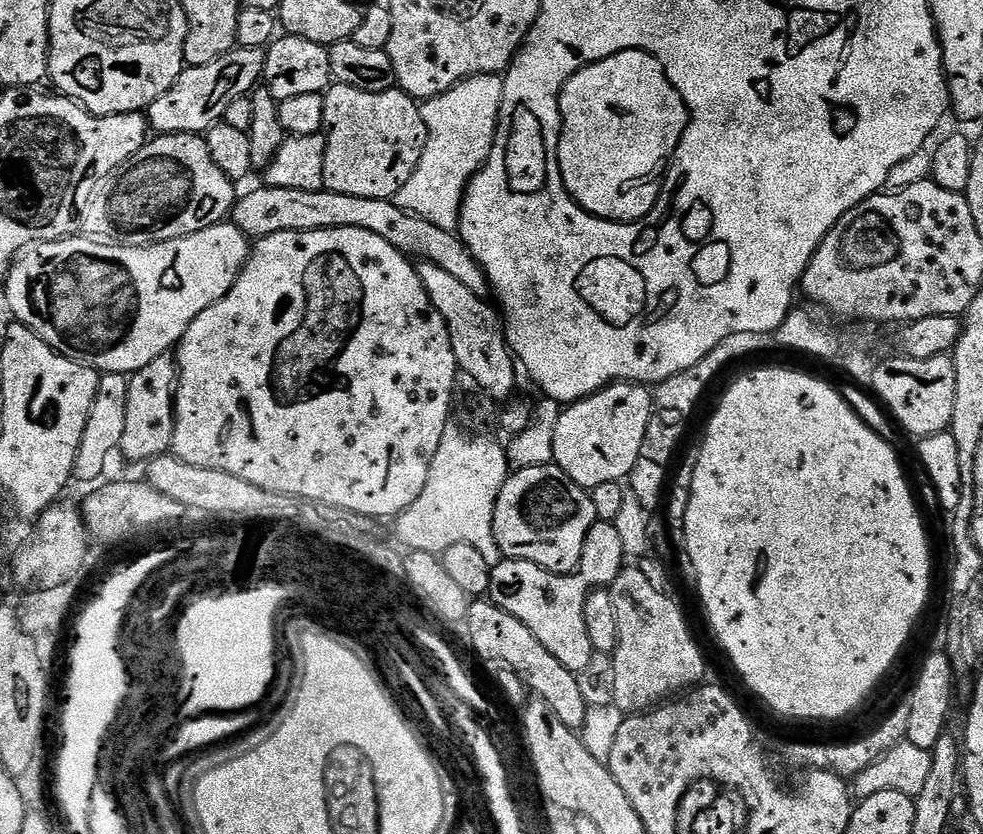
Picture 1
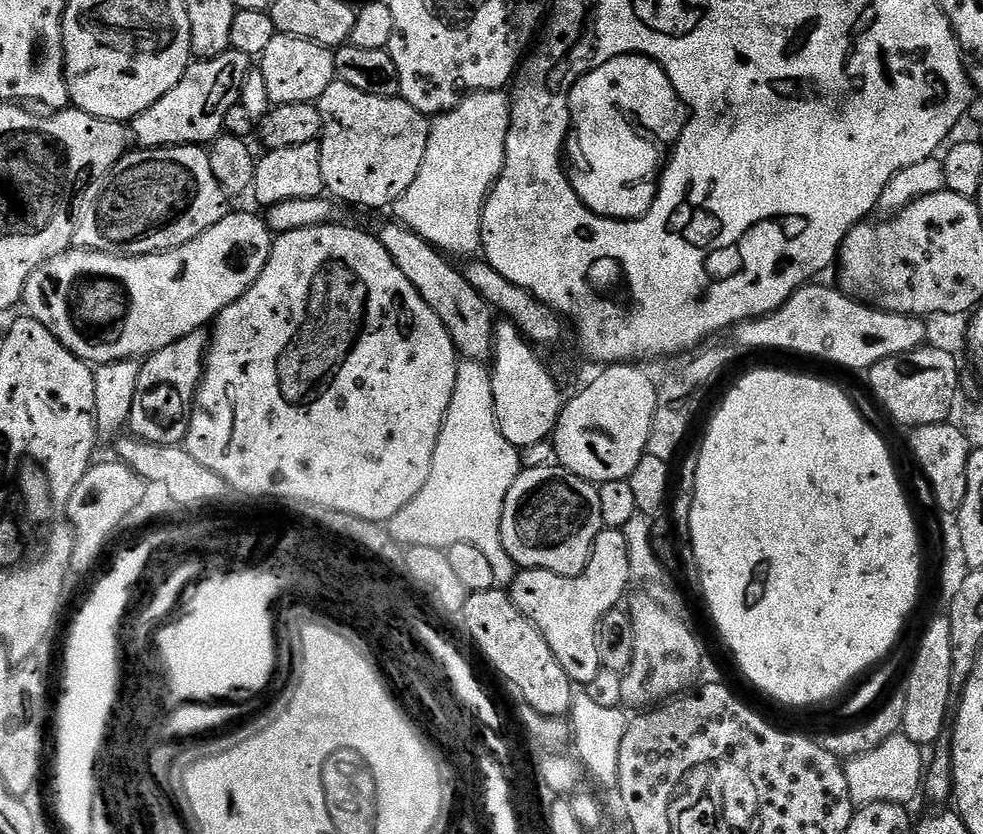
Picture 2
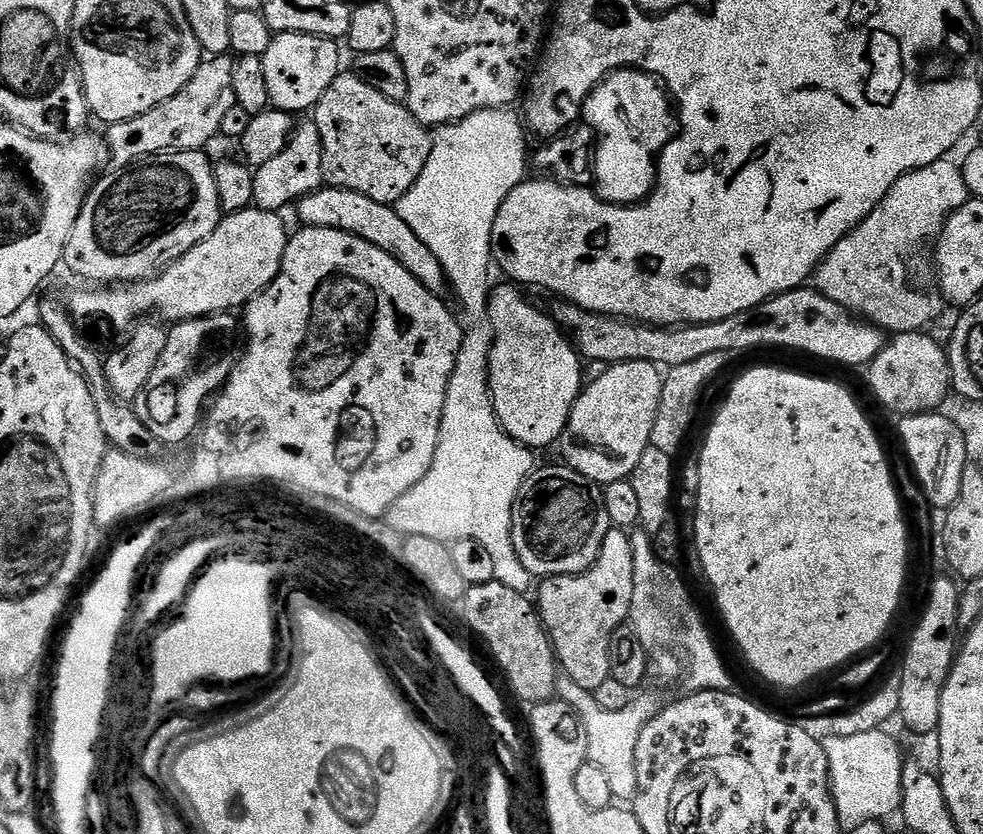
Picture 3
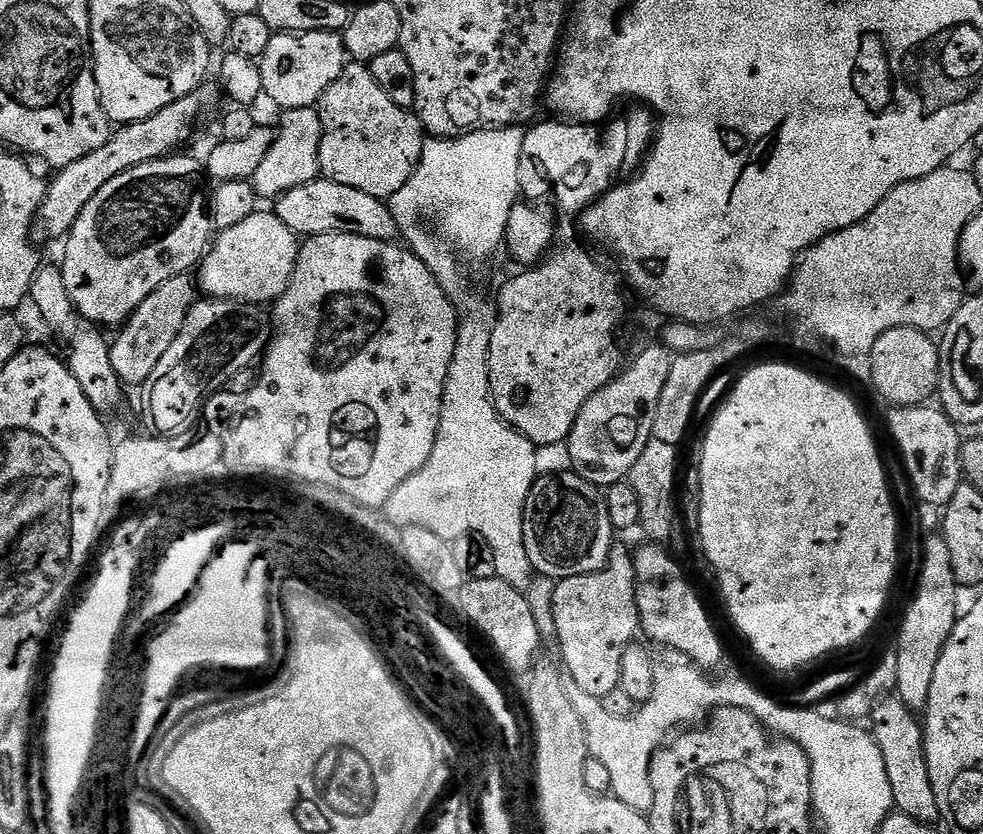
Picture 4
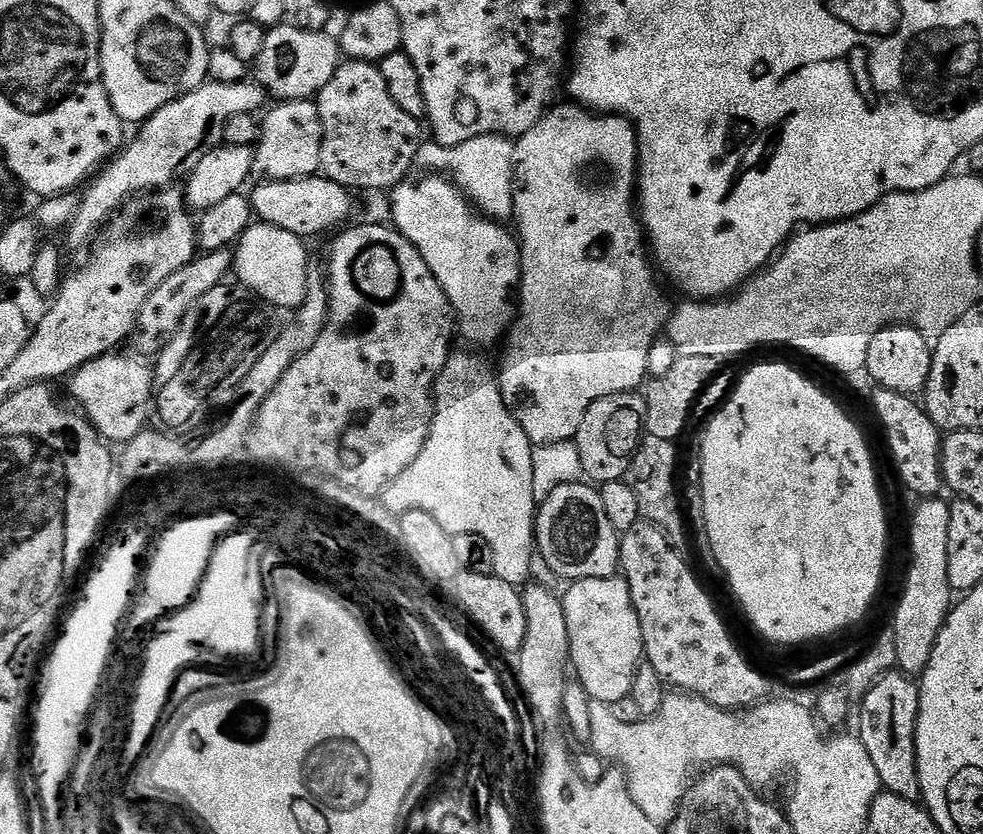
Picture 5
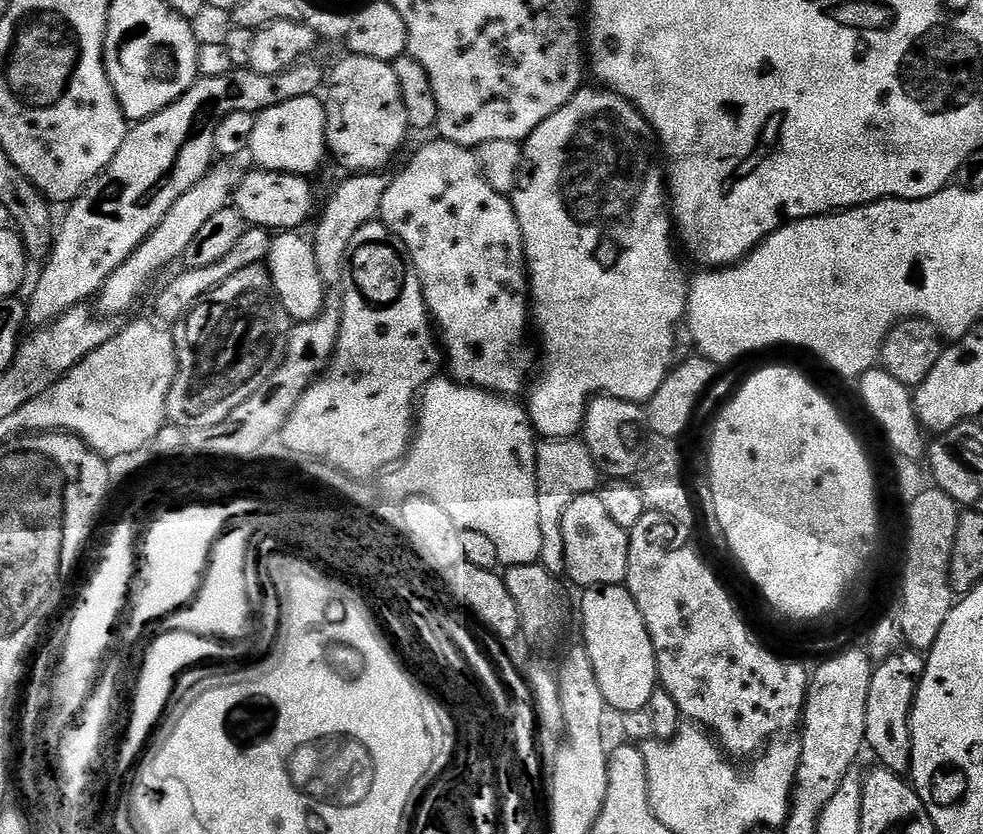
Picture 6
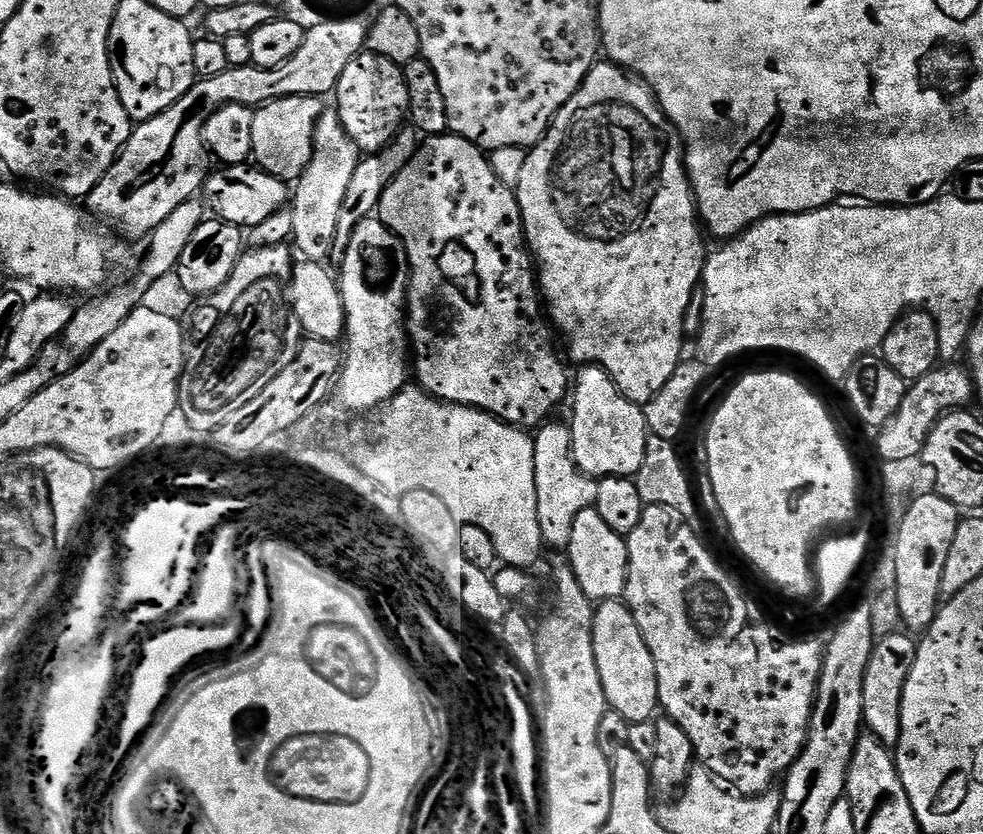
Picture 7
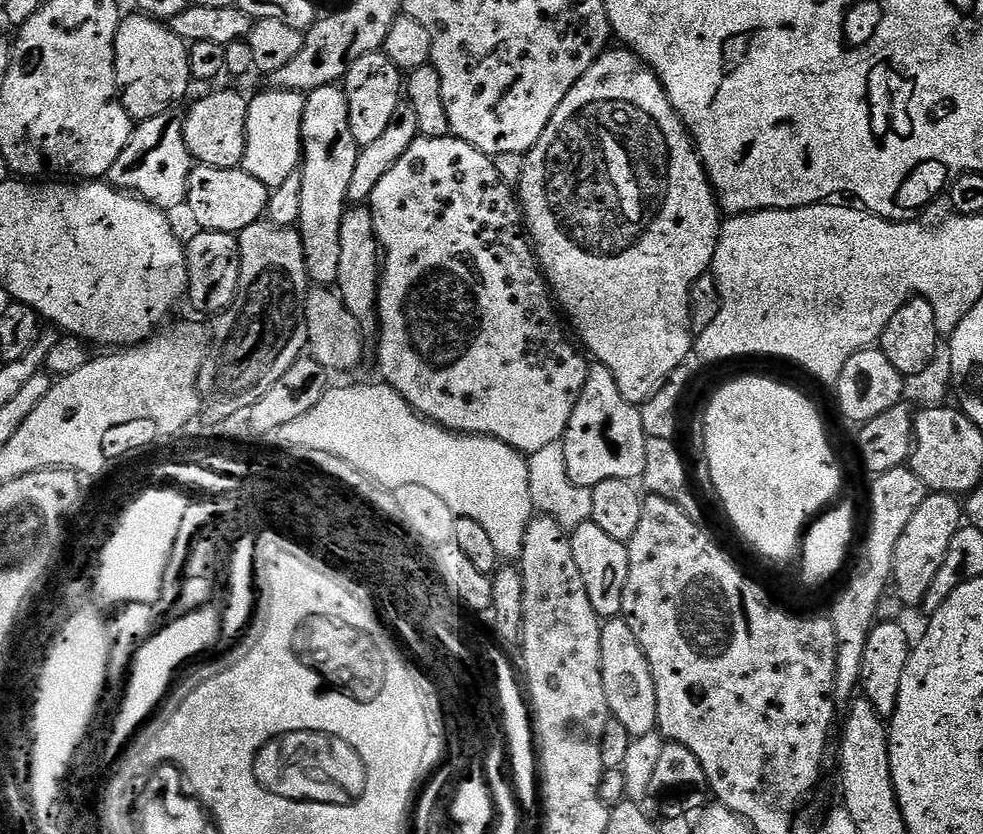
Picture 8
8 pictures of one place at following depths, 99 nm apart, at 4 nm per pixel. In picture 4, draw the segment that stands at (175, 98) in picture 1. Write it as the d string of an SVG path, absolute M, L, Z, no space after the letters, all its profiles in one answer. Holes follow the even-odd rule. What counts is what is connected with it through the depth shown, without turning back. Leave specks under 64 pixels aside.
M211 82L201 84L190 94L186 94L186 98L170 102L170 106L158 110L158 114L150 114L150 118L117 127L106 142L106 146L78 158L78 162L70 162L70 166L59 169L53 175L56 177L47 185L44 201L36 221L32 223L32 243L43 246L51 240L63 241L74 226L74 222L78 222L78 214L86 210L86 202L90 202L90 198L94 198L94 194L98 194L98 190L102 190L102 186L106 186L110 178L118 178L118 174L134 166L151 160L163 160L165 156L183 149L180 147L192 136L192 123L199 116L206 115L219 100L222 100L217 85L212 84Z

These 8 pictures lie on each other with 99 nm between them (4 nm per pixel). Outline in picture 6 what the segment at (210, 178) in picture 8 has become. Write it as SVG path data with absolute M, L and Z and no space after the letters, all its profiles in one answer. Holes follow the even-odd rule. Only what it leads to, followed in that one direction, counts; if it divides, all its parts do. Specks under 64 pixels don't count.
M251 171L241 180L239 177L234 188L234 206L242 214L245 225L267 230L300 230L316 208L316 196L312 193L313 181L285 172Z

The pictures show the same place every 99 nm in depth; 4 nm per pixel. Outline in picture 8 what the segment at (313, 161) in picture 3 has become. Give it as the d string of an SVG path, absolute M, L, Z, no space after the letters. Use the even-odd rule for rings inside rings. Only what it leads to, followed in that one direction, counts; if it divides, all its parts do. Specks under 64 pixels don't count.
M269 87L268 92L254 95L248 102L246 118L246 150L243 169L269 190L280 187L290 175L298 172L304 155L302 136L302 114L304 113L305 93L286 88Z

